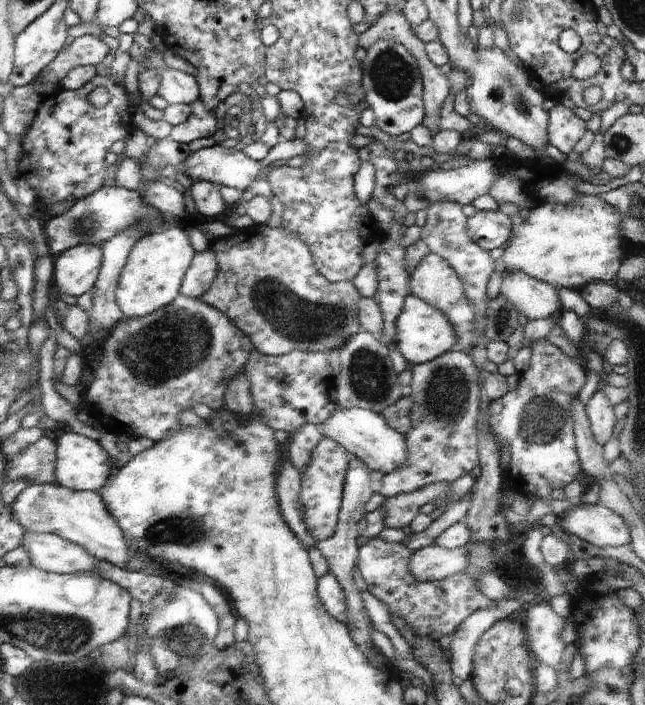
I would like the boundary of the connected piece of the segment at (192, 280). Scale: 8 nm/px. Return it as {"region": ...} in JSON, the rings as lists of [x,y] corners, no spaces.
{"region":[[[212,249],[195,252],[180,285],[179,294],[190,298],[201,298],[212,286],[217,274],[218,262],[216,262]]]}

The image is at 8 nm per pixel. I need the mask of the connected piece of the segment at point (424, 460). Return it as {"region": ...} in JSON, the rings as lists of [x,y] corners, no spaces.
{"region":[[[458,348],[445,352],[430,362],[415,364],[407,391],[412,400],[412,406],[409,411],[410,430],[404,435],[406,462],[402,464],[402,468],[384,475],[379,493],[384,498],[414,492],[414,490],[420,490],[420,488],[438,484],[438,482],[453,482],[460,476],[470,474],[472,469],[479,464],[477,422],[484,398],[478,371],[470,354]]]}

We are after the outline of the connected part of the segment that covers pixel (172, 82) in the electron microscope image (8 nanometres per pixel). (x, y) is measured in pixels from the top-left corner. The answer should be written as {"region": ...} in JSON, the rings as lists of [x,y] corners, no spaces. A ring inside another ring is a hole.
{"region":[[[170,67],[157,71],[162,78],[158,94],[168,105],[190,105],[199,97],[200,89],[194,75]]]}

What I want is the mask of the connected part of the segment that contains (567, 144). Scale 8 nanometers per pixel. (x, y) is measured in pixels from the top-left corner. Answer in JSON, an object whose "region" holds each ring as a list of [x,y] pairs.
{"region":[[[562,102],[550,110],[547,137],[549,143],[556,146],[560,152],[568,154],[586,130],[586,122]]]}

